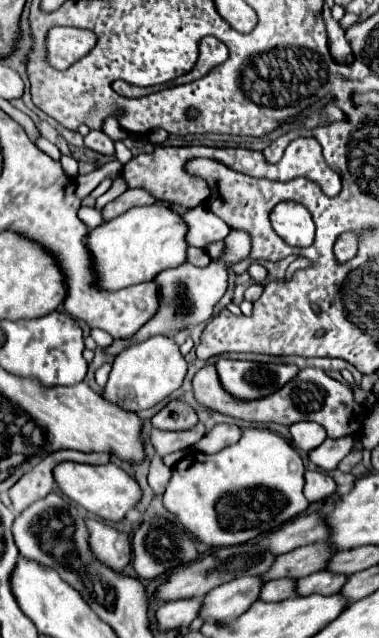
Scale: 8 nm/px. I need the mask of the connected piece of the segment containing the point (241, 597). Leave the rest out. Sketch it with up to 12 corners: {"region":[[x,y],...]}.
{"region":[[262,577],[212,589],[200,617],[232,621],[260,597]]}

